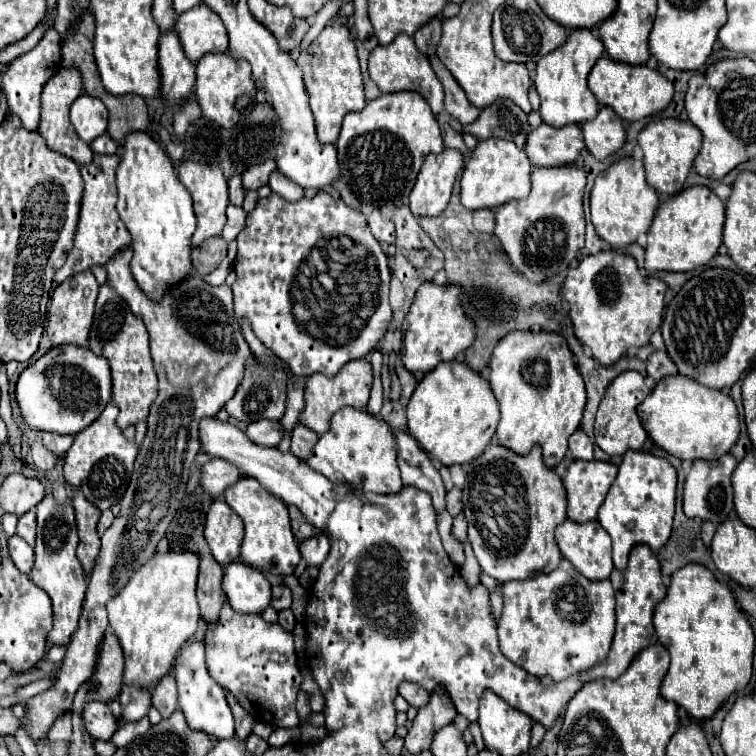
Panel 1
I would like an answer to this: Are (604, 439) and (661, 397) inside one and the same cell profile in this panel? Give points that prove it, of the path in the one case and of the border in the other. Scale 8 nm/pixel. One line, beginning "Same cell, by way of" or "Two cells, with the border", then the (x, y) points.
Two cells, with the border (648, 438), (648, 433), (646, 432), (646, 430), (644, 430), (640, 417), (638, 416), (637, 407), (652, 393), (652, 384)

